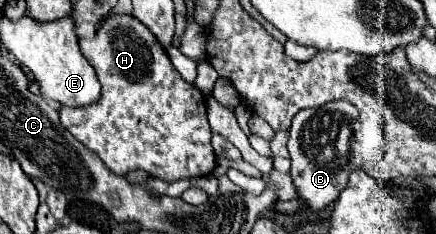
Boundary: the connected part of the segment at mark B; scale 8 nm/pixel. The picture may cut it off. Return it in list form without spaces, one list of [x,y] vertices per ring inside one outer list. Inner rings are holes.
[[[329,101],[315,109],[301,109],[293,117],[287,141],[291,177],[299,189],[299,197],[307,201],[309,211],[321,211],[331,205],[345,189],[349,173],[361,167],[361,155],[355,153],[355,133],[359,125],[359,111],[347,101]]]

